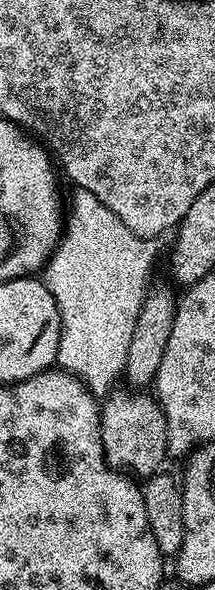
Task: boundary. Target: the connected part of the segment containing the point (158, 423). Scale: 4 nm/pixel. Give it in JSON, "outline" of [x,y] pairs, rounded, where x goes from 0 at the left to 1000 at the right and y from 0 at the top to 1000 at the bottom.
{"outline":[[[535,661],[474,680],[460,700],[460,727],[470,729],[470,749],[479,768],[498,778],[498,788],[577,803],[605,803],[628,810],[679,810],[721,805],[763,792],[758,778],[781,778],[777,763],[777,710],[758,700],[758,690],[740,686],[716,669],[665,661]]]}

